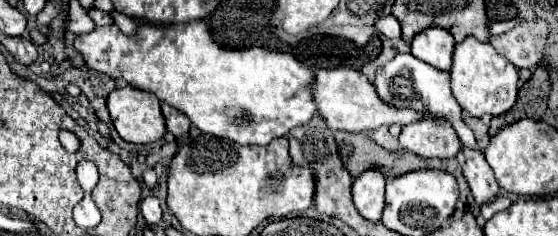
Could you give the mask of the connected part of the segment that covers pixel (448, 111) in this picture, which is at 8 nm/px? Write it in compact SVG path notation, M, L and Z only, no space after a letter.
M398 54L394 60L390 60L384 68L380 68L380 72L376 74L376 80L374 80L374 88L378 92L378 96L386 102L386 104L392 104L392 106L410 106L414 110L430 110L432 114L448 120L464 146L472 146L472 148L478 148L472 132L464 126L462 122L462 110L460 106L456 104L456 98L452 96L452 90L450 90L450 72L444 72L444 70L438 70L418 58L414 58L412 54Z

